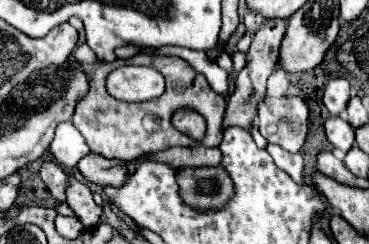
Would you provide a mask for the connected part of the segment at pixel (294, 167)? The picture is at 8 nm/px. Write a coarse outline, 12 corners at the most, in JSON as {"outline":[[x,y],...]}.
{"outline":[[272,145],[266,151],[294,181],[302,183],[304,159]]}

